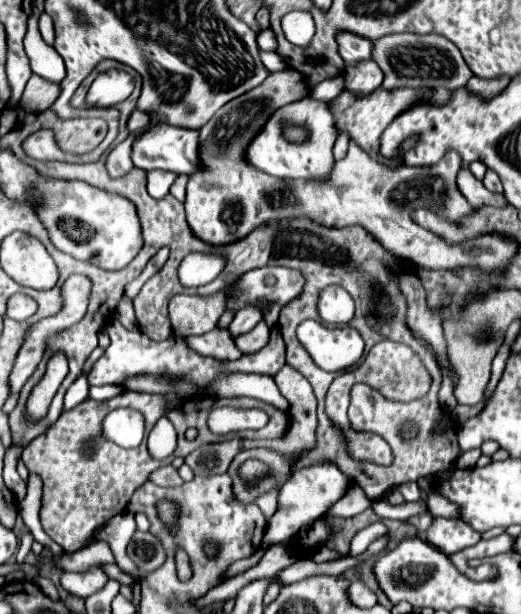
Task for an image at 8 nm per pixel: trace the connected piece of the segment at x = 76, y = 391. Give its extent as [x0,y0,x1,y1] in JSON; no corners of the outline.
[64,376,88,410]

